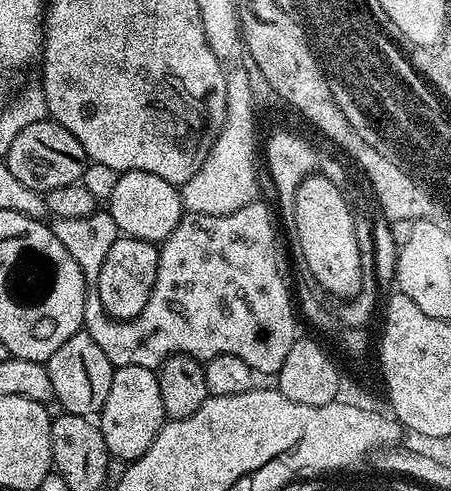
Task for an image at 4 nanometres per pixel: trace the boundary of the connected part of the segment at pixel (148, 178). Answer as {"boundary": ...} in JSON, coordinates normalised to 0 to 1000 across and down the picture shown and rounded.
{"boundary":[[[290,346],[262,356],[255,389],[237,411],[237,428],[268,481],[337,493],[370,487],[406,438],[395,377],[361,371],[353,354],[326,354],[317,346]]]}

